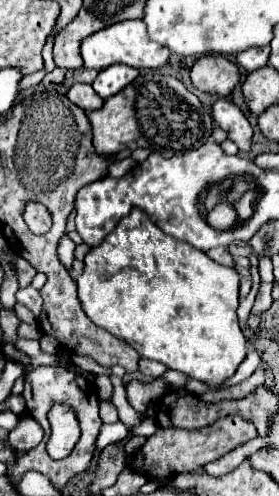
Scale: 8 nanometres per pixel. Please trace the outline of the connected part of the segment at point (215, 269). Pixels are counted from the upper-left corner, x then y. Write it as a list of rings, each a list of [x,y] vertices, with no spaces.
[[[133,208],[125,218],[121,218],[121,222],[117,224],[117,228],[105,236],[105,240],[97,246],[91,248],[89,254],[85,256],[85,270],[83,274],[77,278],[77,290],[79,290],[79,300],[83,304],[85,314],[89,316],[89,320],[93,324],[97,324],[99,328],[105,328],[107,332],[115,334],[117,338],[121,338],[123,342],[127,342],[129,346],[133,346],[139,356],[149,358],[149,360],[157,360],[161,364],[165,364],[169,370],[177,370],[181,374],[185,374],[191,380],[199,380],[203,384],[207,384],[211,390],[217,390],[227,378],[231,378],[235,374],[235,370],[239,368],[239,364],[245,360],[247,356],[247,338],[243,336],[239,322],[237,322],[237,306],[239,306],[239,274],[235,272],[235,268],[229,266],[221,266],[217,262],[213,262],[203,250],[181,242],[169,234],[165,234],[157,224],[153,224],[149,220],[149,216],[141,210],[141,208]]]

